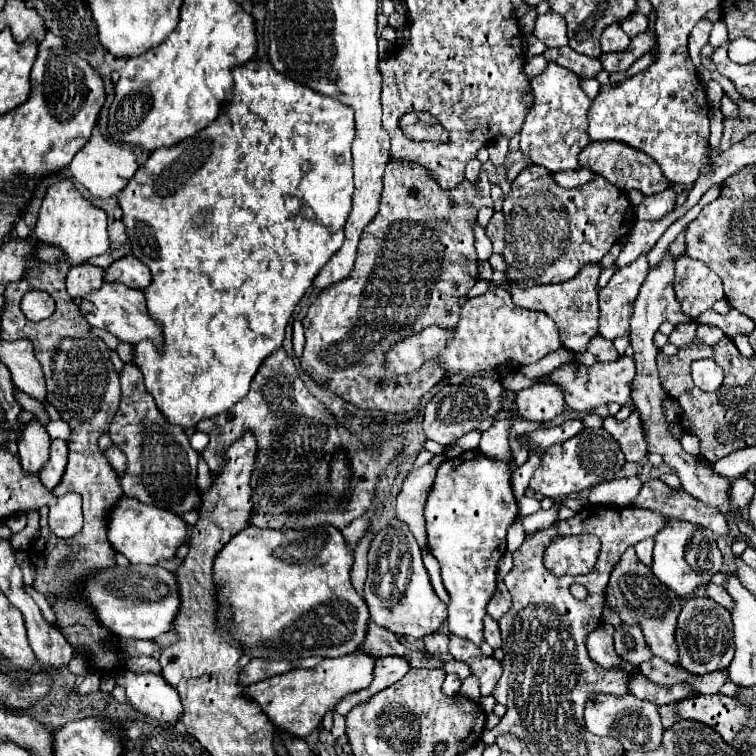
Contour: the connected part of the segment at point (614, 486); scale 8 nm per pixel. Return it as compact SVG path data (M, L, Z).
M625 477L625 479L615 479L615 481L601 483L601 485L591 489L589 503L625 507L637 497L641 485L643 483L641 483L639 477Z

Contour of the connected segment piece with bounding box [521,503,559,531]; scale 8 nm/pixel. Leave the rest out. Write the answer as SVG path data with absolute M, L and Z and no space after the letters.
M555 503L549 511L543 511L539 509L537 513L531 513L531 515L523 515L521 517L521 525L525 527L525 531L537 531L537 529L545 529L545 527L551 527L551 523L557 521L557 515L559 515L559 505Z

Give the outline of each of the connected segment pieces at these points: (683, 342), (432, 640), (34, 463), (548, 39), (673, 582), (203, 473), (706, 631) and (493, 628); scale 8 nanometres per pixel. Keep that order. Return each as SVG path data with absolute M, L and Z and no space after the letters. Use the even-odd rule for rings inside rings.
M681 323L679 327L673 329L673 333L669 335L669 343L673 343L677 349L683 349L687 345L691 345L695 341L695 331L697 331L697 323Z
M435 633L435 635L427 635L423 637L425 641L425 647L431 655L439 657L439 655L445 655L447 653L447 643L449 643L449 637L443 635L443 633Z
M33 417L29 423L23 425L17 443L19 443L19 457L23 469L29 473L39 473L39 469L45 465L49 457L49 443L51 443L45 425L37 417Z
M553 11L545 15L537 15L533 35L543 41L547 47L563 47L567 45L567 25L561 15L555 15Z
M669 519L663 527L663 531L659 531L655 535L655 551L653 551L653 573L655 577L667 585L671 591L675 591L679 597L689 597L693 595L693 591L711 581L711 577L721 571L723 559L721 553L717 549L717 535L711 529L705 527L697 527L691 523L683 523L679 519ZM691 547L691 563L685 557L687 549Z
M200 457L198 462L197 487L203 491L207 491L212 482L213 476L209 470L209 467L204 459Z
M691 597L683 605L675 637L679 645L681 665L693 675L705 675L705 673L719 671L719 669L725 671L735 655L731 613L709 597Z
M485 615L483 619L483 635L485 635L485 641L493 647L493 649L499 649L501 647L501 633L499 633L499 625L497 621L491 617L491 615Z

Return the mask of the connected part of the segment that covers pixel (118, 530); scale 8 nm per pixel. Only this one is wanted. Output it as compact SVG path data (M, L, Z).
M125 495L117 501L117 505L113 505L107 515L107 539L111 547L121 551L131 563L157 565L161 559L171 559L175 557L175 551L181 541L185 541L185 537L187 525L179 515L163 511L155 505L139 503L139 499L131 499Z

